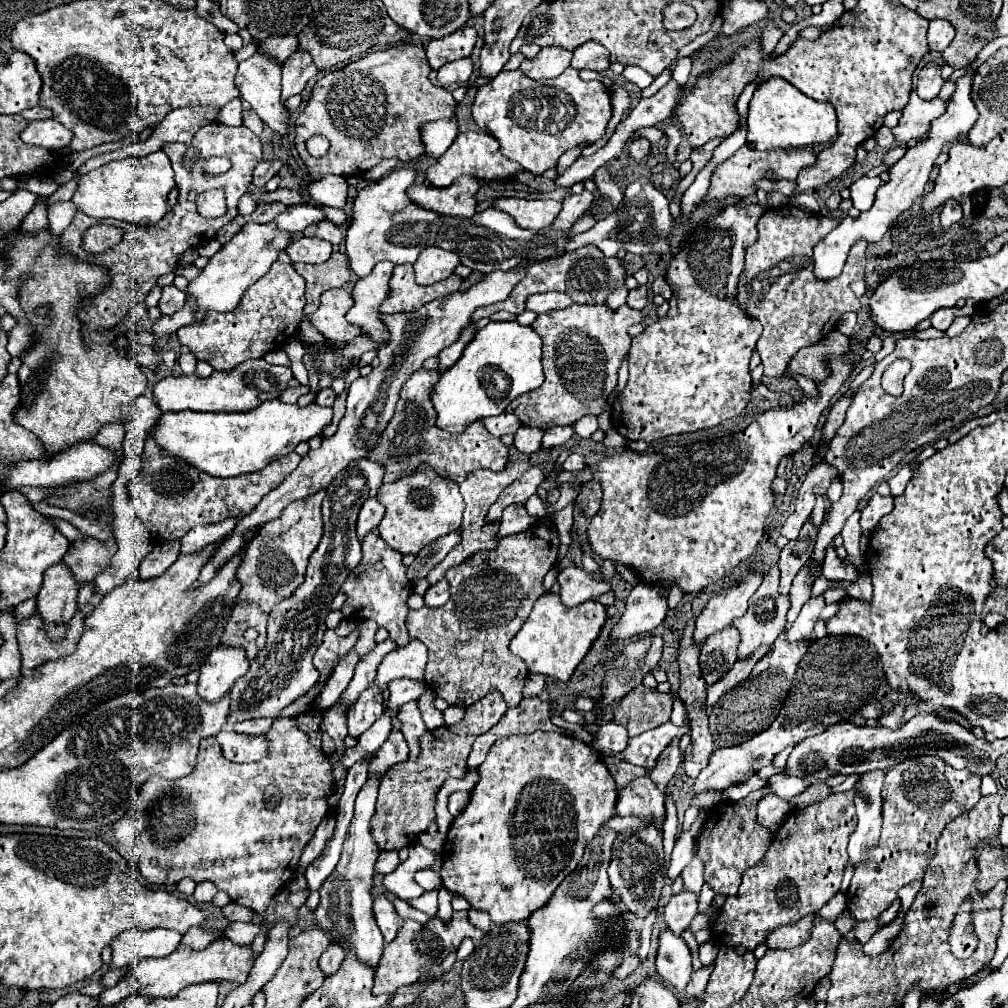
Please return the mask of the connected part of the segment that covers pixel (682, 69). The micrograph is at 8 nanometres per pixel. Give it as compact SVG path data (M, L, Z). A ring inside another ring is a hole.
M683 57L673 71L673 81L679 81L681 87L687 87L689 73L691 73L691 61L689 61L689 57Z

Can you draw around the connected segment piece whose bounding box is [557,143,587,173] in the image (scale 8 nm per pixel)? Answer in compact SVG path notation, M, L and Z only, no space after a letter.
M581 143L581 145L577 145L577 147L569 149L565 155L561 155L561 159L559 159L559 163L557 163L557 169L559 169L557 173L561 173L565 167L569 167L569 165L571 165L579 155L581 155L581 151L583 151L585 147L587 147L587 145L583 145L583 143Z

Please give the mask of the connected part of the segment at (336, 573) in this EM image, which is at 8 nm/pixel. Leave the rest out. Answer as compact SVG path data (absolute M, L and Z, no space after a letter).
M361 459L361 463L341 471L341 475L337 475L337 479L333 479L333 483L327 487L327 495L323 499L325 531L319 547L309 559L305 581L295 589L291 597L279 601L273 607L267 623L265 647L251 661L249 671L237 679L231 689L231 715L225 725L227 729L245 719L279 717L287 705L305 695L319 681L319 671L313 665L313 655L323 643L323 633L327 631L325 617L333 597L339 593L347 575L361 563L361 543L355 535L355 521L363 501L377 497L383 475L385 465L371 459Z

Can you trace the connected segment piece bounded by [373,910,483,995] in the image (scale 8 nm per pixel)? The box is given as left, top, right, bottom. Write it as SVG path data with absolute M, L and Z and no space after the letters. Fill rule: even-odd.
M465 910L454 911L449 921L443 921L441 917L433 917L427 923L419 923L419 921L407 919L403 923L403 927L399 929L397 937L383 947L381 963L375 969L375 987L373 987L373 993L375 995L379 995L379 993L395 993L399 987L415 983L431 967L441 965L443 959L449 953L453 953L453 951L459 949L459 945L461 945L461 941L465 937L481 939L483 937L483 931L481 929L475 929L469 923L467 912Z

